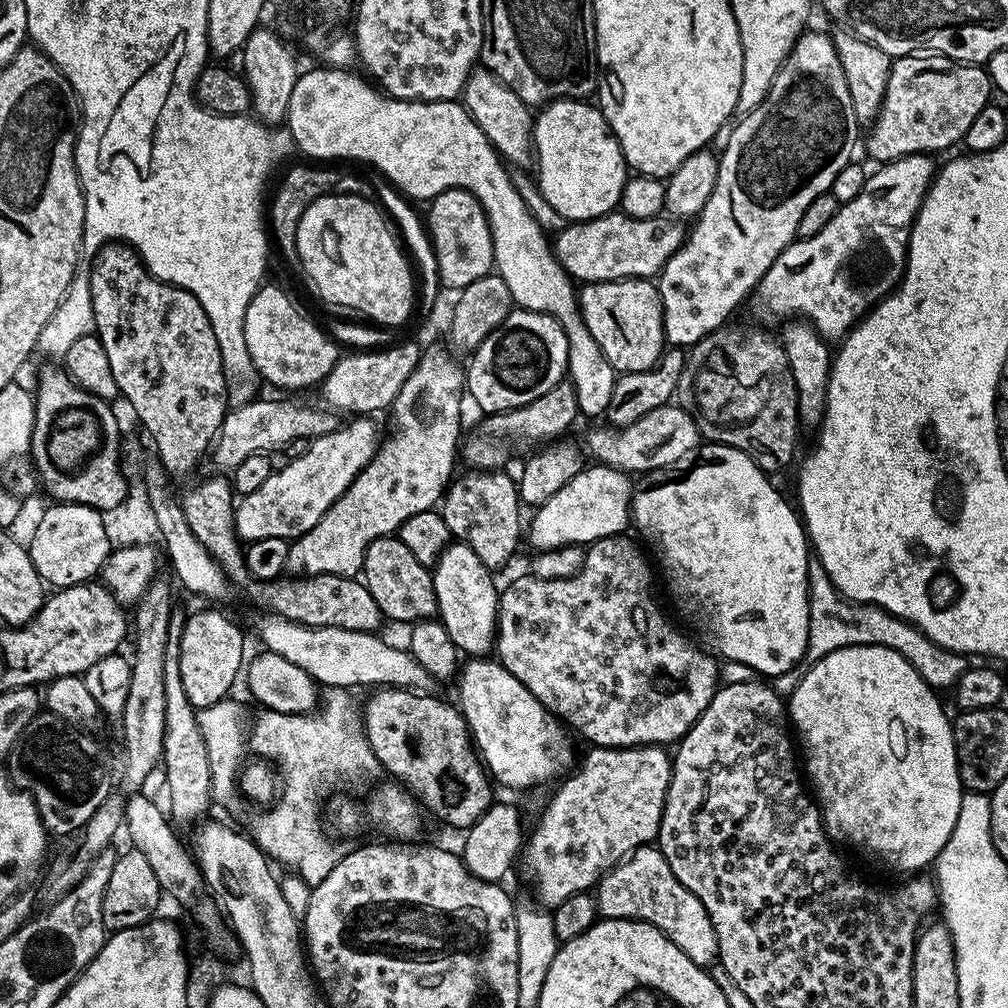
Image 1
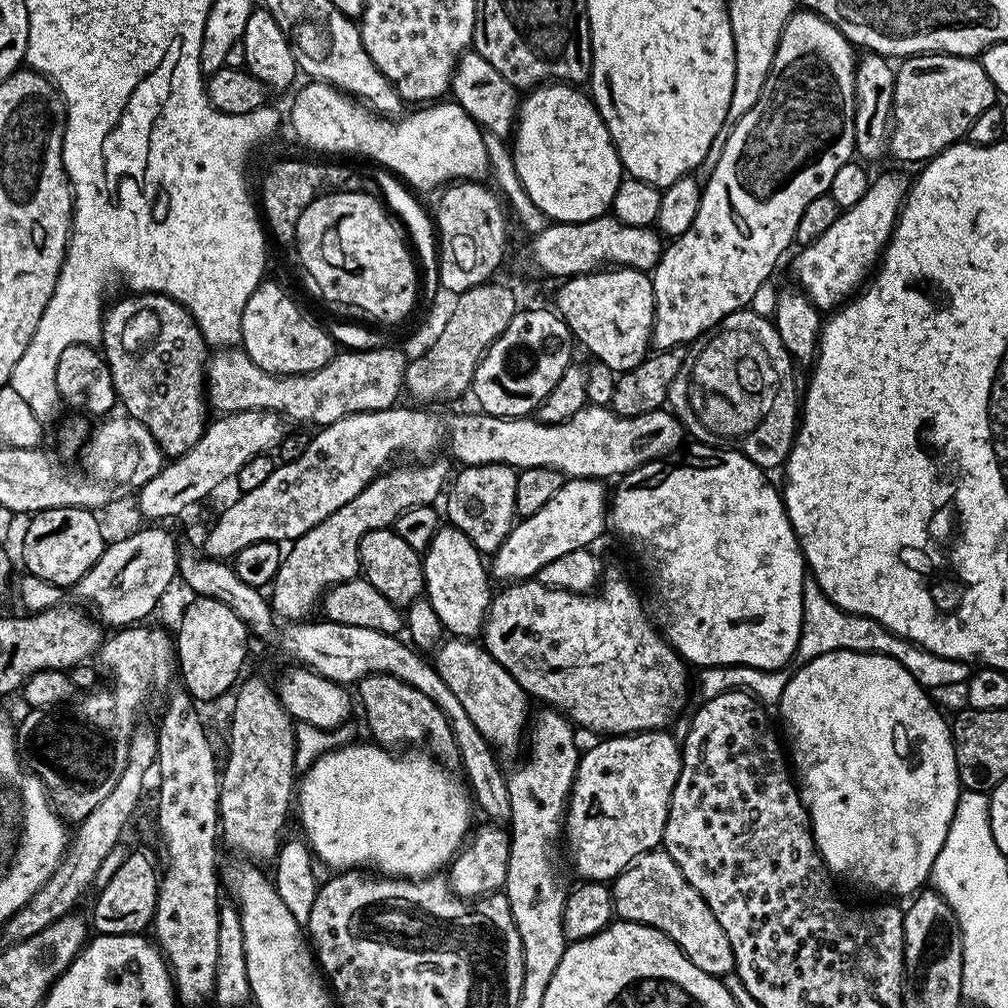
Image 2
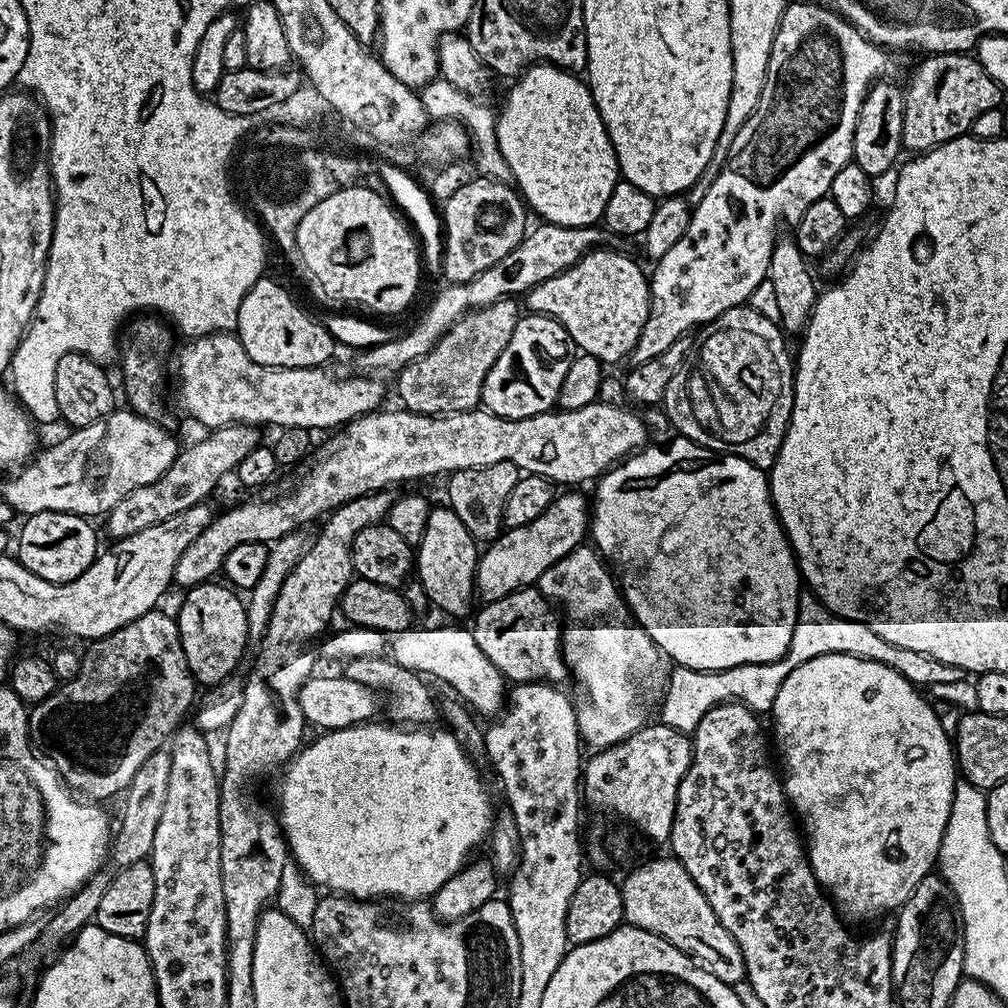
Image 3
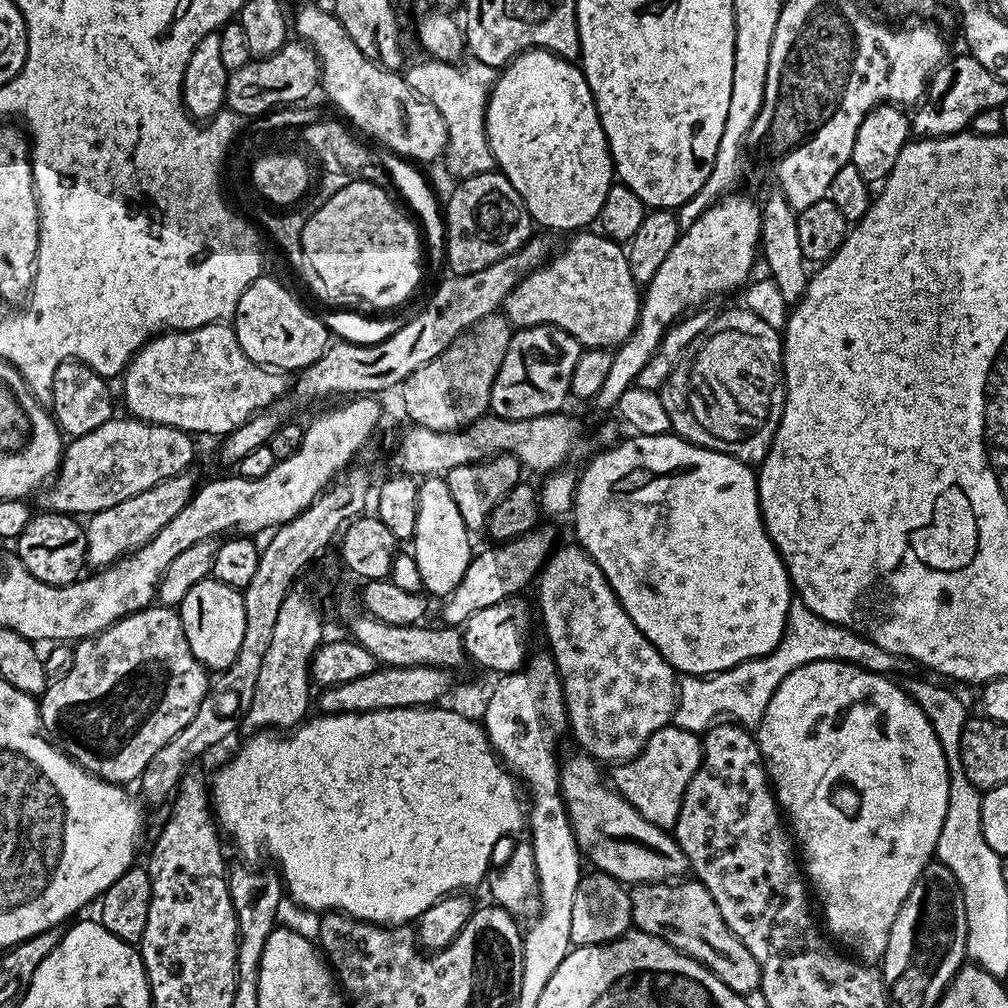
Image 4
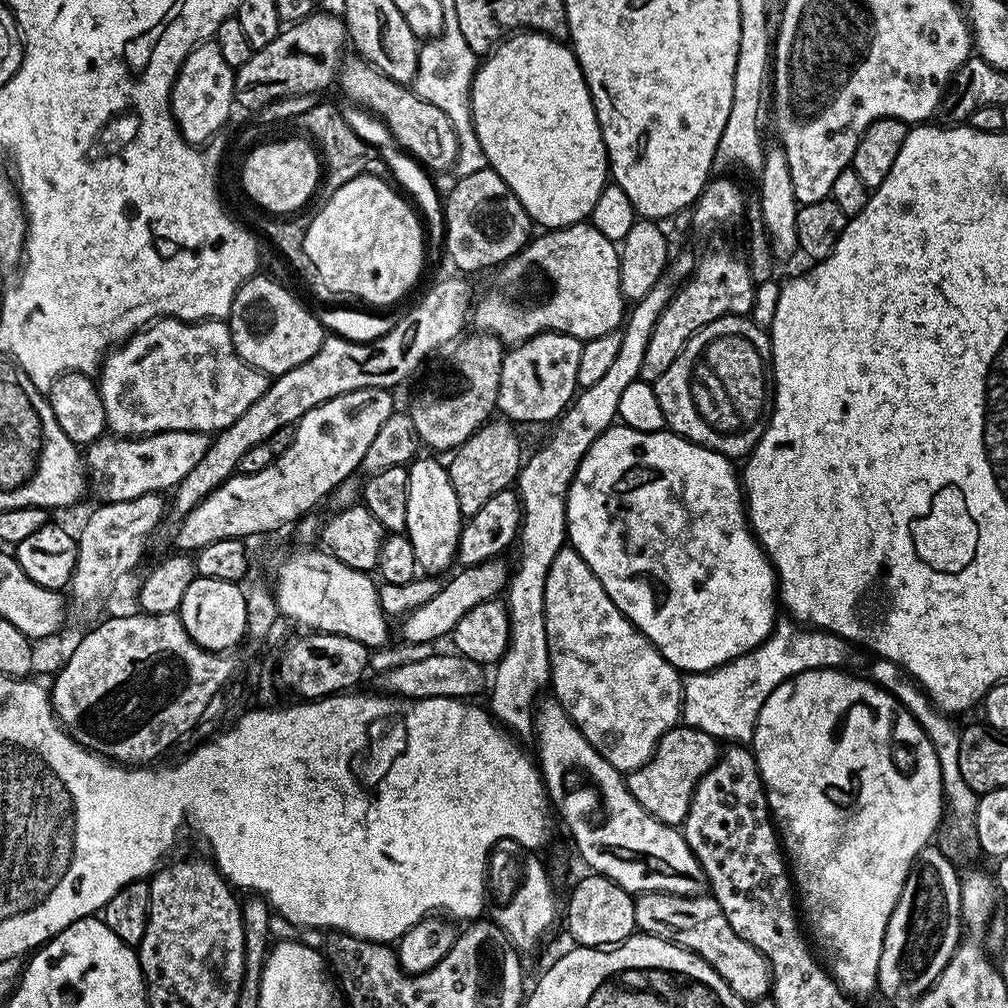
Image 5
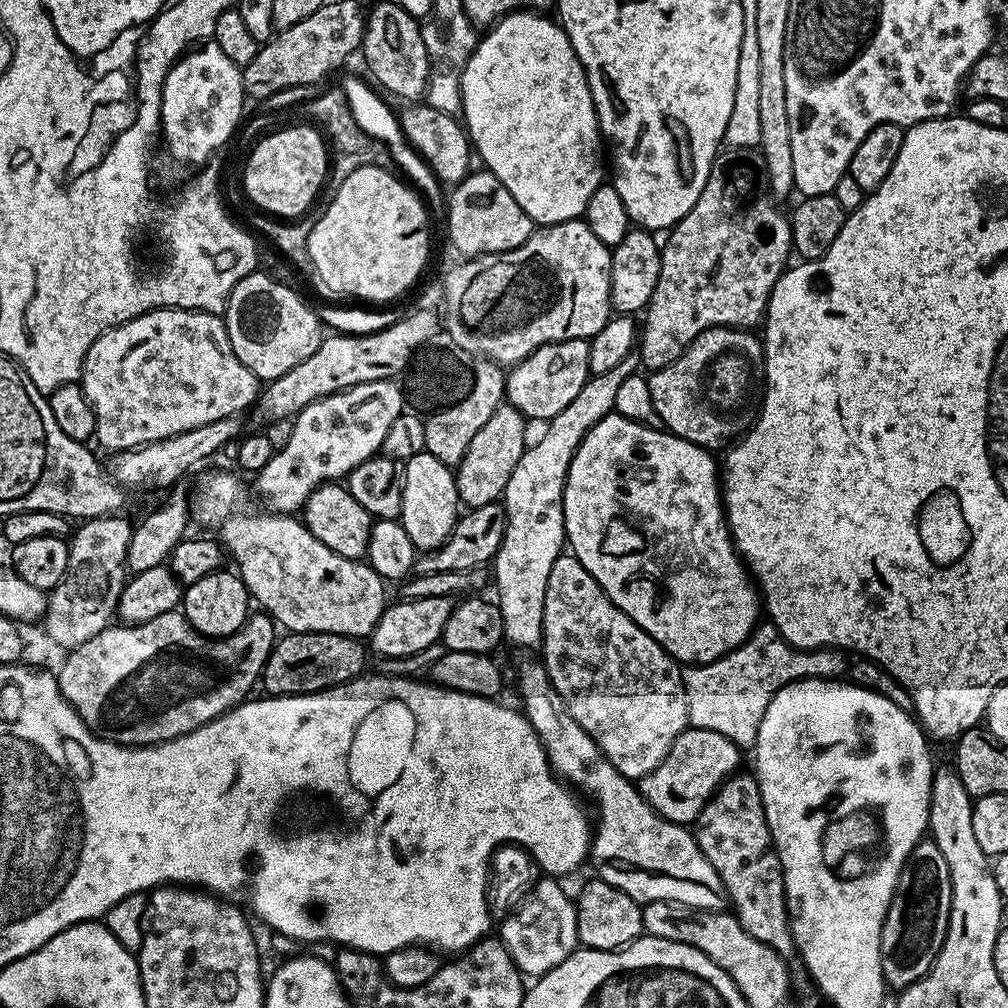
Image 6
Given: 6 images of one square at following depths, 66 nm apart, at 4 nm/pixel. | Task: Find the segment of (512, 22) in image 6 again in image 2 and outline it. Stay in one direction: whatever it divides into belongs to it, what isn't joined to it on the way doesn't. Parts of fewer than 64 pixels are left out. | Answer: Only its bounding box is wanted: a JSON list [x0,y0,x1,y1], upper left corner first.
[511,82,622,224]

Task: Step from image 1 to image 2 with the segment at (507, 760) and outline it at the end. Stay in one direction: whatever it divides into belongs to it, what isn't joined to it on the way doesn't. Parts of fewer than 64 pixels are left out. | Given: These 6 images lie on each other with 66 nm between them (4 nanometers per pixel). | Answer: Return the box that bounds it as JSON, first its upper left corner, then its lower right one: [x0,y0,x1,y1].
[434,638,530,754]

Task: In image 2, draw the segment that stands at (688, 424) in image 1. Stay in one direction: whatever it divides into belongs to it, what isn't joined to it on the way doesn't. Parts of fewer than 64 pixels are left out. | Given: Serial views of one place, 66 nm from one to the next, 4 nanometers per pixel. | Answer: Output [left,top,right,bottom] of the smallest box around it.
[448,406,686,481]

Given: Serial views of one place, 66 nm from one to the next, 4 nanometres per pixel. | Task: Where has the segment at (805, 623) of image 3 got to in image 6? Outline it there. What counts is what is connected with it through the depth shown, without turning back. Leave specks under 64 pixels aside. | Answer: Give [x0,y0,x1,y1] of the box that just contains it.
[683,622,850,750]

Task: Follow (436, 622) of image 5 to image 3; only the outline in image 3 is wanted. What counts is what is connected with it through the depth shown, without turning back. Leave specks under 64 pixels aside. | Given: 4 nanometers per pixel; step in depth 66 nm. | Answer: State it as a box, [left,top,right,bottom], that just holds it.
[476,490,590,601]

